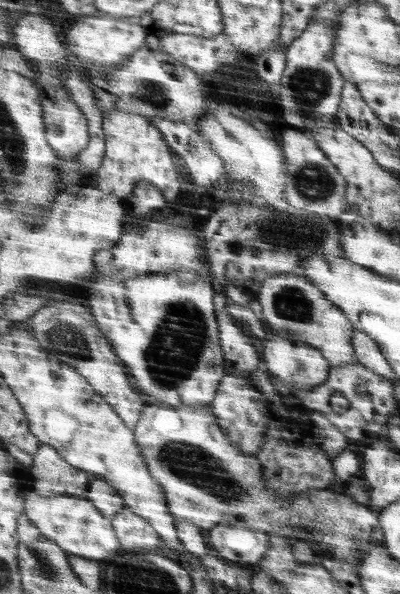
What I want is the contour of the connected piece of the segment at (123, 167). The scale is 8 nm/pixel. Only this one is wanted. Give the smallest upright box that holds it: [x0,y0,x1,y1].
[94,109,182,201]

